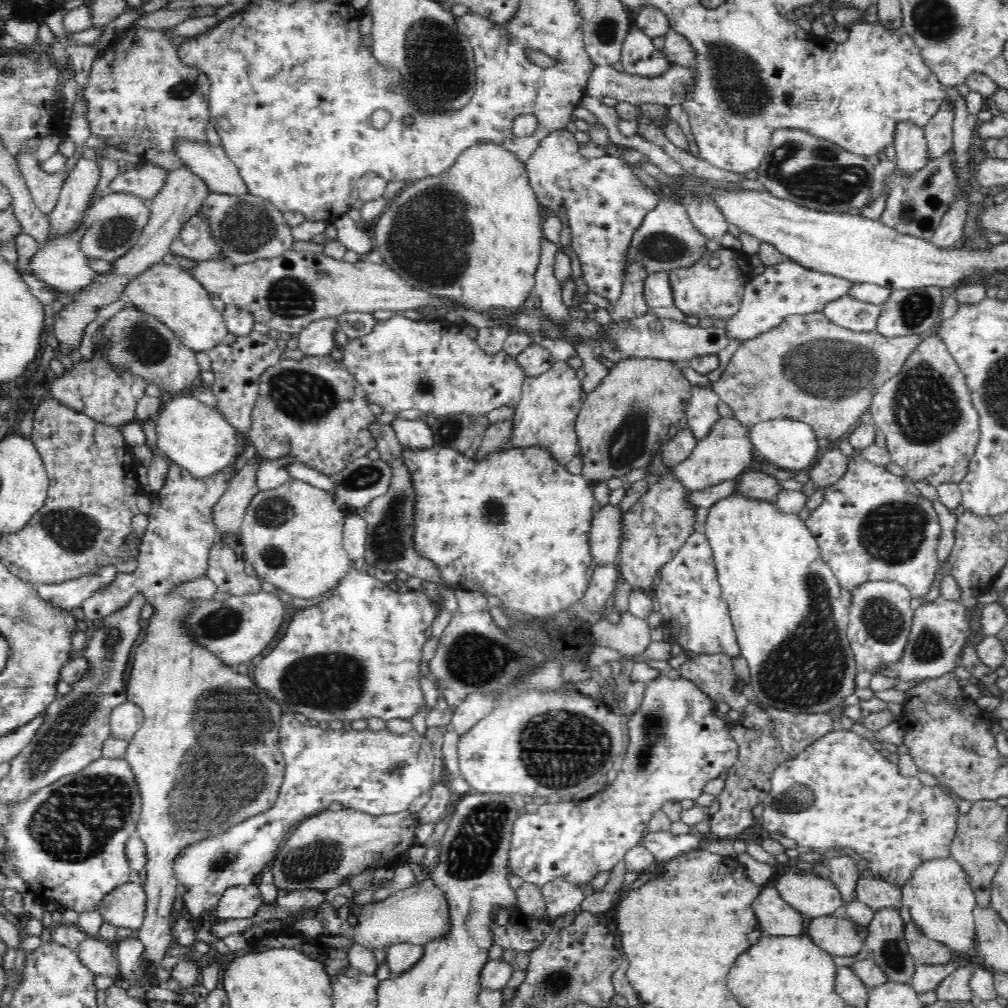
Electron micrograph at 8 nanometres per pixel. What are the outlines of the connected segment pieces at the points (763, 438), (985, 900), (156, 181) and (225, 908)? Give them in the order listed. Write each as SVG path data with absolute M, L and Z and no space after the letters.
M786 417L758 421L749 427L749 437L758 459L795 472L807 471L821 451L816 442L818 438L809 424Z
M977 801L963 814L955 818L955 827L949 854L952 855L969 876L969 885L972 887L975 902L979 905L989 904L989 888L996 870L1004 856L1005 844L1007 843L1007 828L1005 818L1007 812L996 801Z
M146 163L140 170L130 170L119 173L106 184L107 193L123 194L139 200L150 200L162 182L166 172L156 168L153 164Z
M256 883L228 885L221 892L213 913L219 920L253 918L262 902L262 894Z

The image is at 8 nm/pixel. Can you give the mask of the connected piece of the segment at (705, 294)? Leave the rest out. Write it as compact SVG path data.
M708 250L694 266L668 271L675 306L686 314L686 317L695 316L700 319L710 316L711 319L728 321L740 308L745 282L751 276L752 269L747 256L742 250Z

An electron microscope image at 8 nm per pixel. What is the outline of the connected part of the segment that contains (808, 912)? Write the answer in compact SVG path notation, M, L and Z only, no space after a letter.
M798 866L781 871L775 887L781 897L805 917L833 913L843 905L840 889L831 878L823 878Z

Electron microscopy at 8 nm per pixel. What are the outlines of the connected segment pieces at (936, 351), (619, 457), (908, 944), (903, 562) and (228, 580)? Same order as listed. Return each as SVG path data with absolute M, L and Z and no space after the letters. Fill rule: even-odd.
M935 331L921 339L920 344L918 344L916 350L908 357L908 360L903 364L900 372L897 372L876 391L876 394L872 397L867 409L872 417L873 424L880 430L880 432L882 432L882 436L886 438L886 449L889 452L889 457L894 461L894 464L896 464L900 470L904 470L904 474L907 474L912 480L922 480L936 486L941 482L956 483L967 473L968 459L973 453L973 448L979 435L979 432L977 432L976 415L971 409L971 406L969 406L969 396L967 395L967 390L965 390L964 375L961 374L961 370L959 369L955 358L950 354L946 343L944 343L942 337L936 334Z
M625 357L607 368L604 378L581 402L575 418L583 456L582 475L586 480L606 480L612 476L623 478L628 470L644 467L650 462L654 444L667 438L685 416L692 385L684 376L684 366L679 361Z
M913 919L903 922L903 937L907 954L916 963L931 965L950 961L951 950L923 934Z
M852 454L848 462L848 470L846 474L837 480L834 484L824 488L823 502L815 508L805 524L809 527L809 532L817 539L817 544L821 549L826 565L836 576L839 586L844 589L852 590L856 584L864 582L864 580L888 580L895 581L902 584L911 593L912 597L923 597L928 591L934 579L937 577L936 572L942 567L943 562L939 559L937 552L938 542L940 538L940 525L936 511L932 507L932 502L926 500L924 497L918 497L910 493L902 479L896 474L892 474L888 468L876 466L867 460L864 460L860 455Z
M217 530L216 542L208 552L207 578L218 586L220 592L231 596L252 594L261 590L260 582L246 575L245 549L239 530Z

